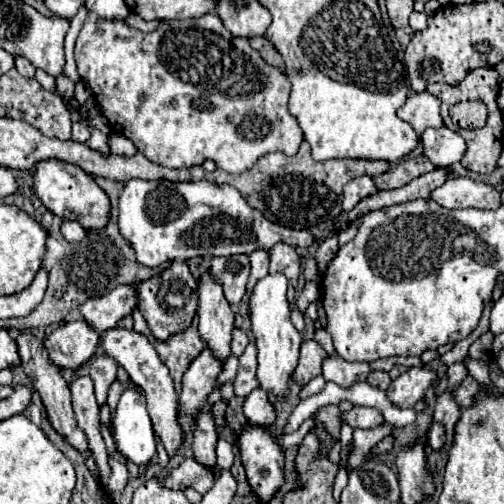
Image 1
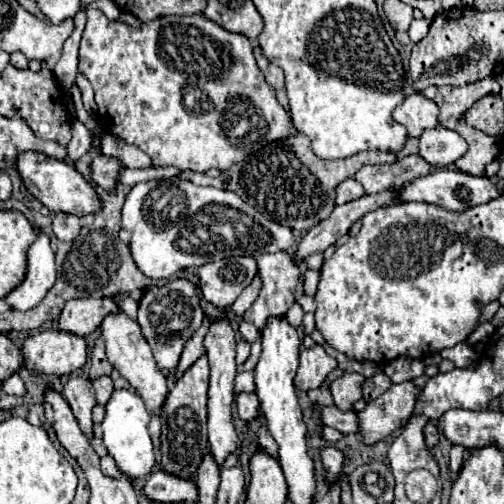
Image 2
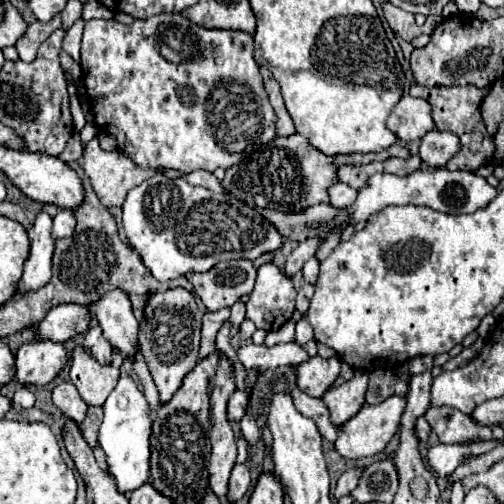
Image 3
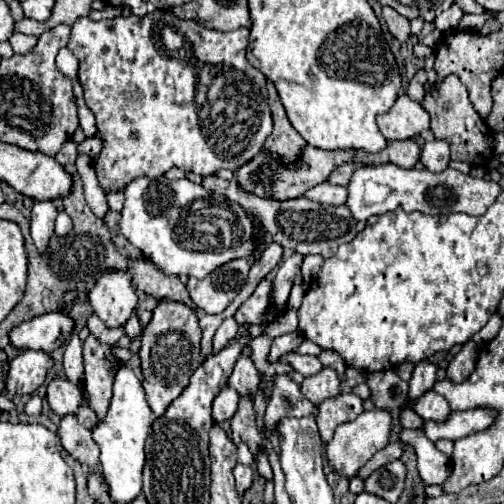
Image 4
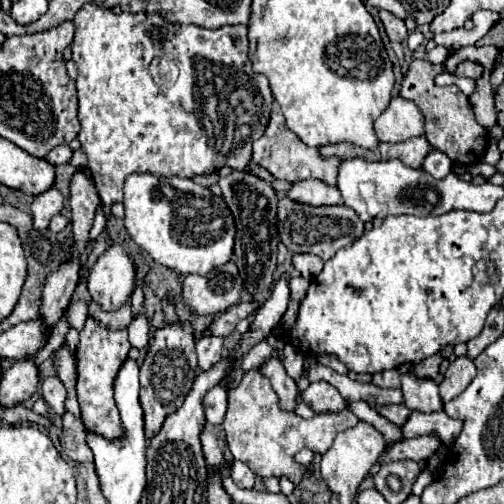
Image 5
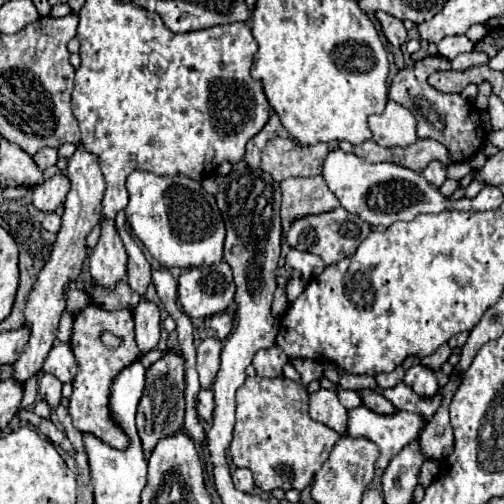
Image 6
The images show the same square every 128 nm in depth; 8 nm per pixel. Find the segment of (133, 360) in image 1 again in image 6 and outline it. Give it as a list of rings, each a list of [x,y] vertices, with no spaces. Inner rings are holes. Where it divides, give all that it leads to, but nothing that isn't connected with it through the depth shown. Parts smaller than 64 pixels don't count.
[[[114,220],[100,222],[100,238],[90,254],[90,274],[100,286],[114,286],[126,276],[126,250]]]

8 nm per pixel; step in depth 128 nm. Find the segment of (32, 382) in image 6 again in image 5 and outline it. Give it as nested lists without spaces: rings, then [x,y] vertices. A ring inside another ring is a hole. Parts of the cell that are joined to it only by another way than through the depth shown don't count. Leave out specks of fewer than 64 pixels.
[[[62,316],[62,320],[56,324],[56,328],[50,332],[50,338],[46,340],[44,348],[34,356],[34,364],[40,366],[44,360],[48,360],[62,344],[64,344],[64,336],[68,332],[68,322],[66,322],[66,316]]]

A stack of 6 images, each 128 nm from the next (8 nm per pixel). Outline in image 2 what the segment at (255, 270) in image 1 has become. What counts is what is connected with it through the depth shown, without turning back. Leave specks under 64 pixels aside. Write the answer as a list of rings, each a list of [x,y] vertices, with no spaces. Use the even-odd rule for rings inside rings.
[[[256,276],[254,280],[252,280],[252,284],[238,296],[238,300],[230,306],[230,310],[236,314],[236,316],[244,316],[244,312],[252,306],[252,302],[258,298],[258,290],[260,290],[260,278]]]

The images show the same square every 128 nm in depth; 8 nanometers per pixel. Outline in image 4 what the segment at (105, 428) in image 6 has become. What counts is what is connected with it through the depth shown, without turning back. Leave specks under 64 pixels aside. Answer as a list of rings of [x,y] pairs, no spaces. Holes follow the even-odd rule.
[[[88,336],[84,342],[84,394],[88,406],[96,412],[98,420],[104,420],[110,408],[112,382],[118,372],[118,358],[112,356],[112,346],[102,344],[96,336]]]

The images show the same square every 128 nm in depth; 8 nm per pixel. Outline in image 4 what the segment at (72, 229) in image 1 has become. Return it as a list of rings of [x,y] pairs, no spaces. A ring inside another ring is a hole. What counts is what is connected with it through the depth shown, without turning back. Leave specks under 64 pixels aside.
[[[60,212],[58,214],[58,218],[56,218],[56,234],[58,236],[66,236],[68,232],[72,230],[72,220],[70,220],[70,216],[66,214],[66,212]]]

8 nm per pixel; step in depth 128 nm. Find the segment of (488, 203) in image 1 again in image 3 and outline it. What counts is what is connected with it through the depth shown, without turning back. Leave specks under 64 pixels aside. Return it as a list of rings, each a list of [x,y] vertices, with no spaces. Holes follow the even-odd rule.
[[[448,168],[416,170],[408,176],[378,172],[368,178],[368,184],[364,188],[358,190],[358,198],[350,206],[350,214],[356,224],[366,222],[374,212],[380,212],[390,204],[414,204],[414,206],[428,206],[436,212],[446,212],[446,214],[470,214],[480,208],[486,208],[496,194],[498,194],[496,188],[490,186],[486,178],[464,170],[454,170],[454,172]]]

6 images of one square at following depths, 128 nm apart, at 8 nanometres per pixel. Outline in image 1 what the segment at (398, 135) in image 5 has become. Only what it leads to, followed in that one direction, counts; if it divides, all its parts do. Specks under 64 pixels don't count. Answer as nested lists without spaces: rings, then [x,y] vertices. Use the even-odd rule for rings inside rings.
[[[418,92],[408,96],[406,104],[398,110],[398,118],[412,124],[416,134],[420,136],[426,128],[442,126],[440,118],[440,100],[428,92]]]

